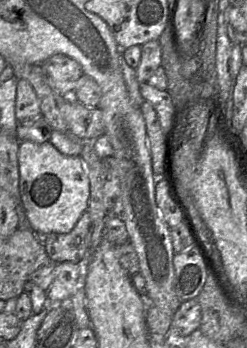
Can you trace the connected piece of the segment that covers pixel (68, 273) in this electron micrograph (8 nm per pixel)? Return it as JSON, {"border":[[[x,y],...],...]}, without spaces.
{"border":[[[69,261],[57,263],[53,272],[53,281],[46,291],[47,298],[52,303],[61,303],[80,288],[85,289],[86,274],[87,263]]]}

